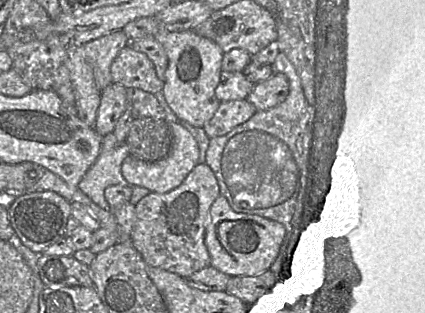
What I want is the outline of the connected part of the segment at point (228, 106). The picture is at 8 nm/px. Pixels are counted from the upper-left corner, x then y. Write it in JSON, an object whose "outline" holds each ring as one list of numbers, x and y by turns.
{"outline":[[247,100,223,103,215,116,204,126,204,131,210,139,223,137,247,122,256,112,255,107]]}

